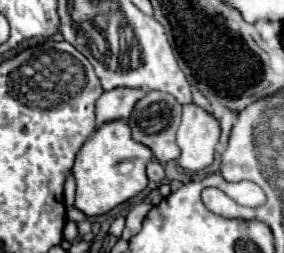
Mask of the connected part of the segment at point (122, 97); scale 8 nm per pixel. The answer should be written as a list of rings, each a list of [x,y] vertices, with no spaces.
[[[116,87],[112,91],[106,91],[96,101],[96,123],[102,125],[112,119],[126,119],[130,117],[134,105],[146,95],[144,89],[128,89],[128,87]]]

